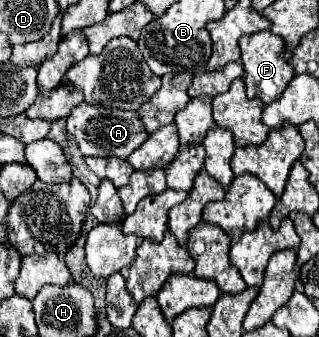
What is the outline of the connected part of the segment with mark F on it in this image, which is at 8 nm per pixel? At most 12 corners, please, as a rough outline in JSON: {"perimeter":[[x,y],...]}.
{"perimeter":[[240,37],[248,97],[276,101],[294,77],[284,39]]}

